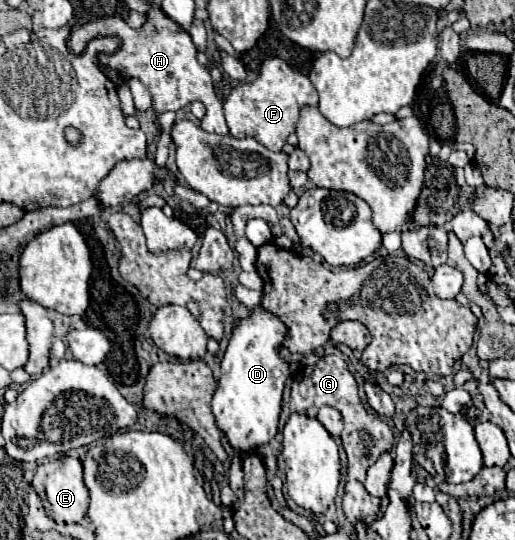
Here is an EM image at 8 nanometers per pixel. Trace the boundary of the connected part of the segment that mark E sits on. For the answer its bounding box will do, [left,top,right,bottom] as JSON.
[32,457,88,523]

